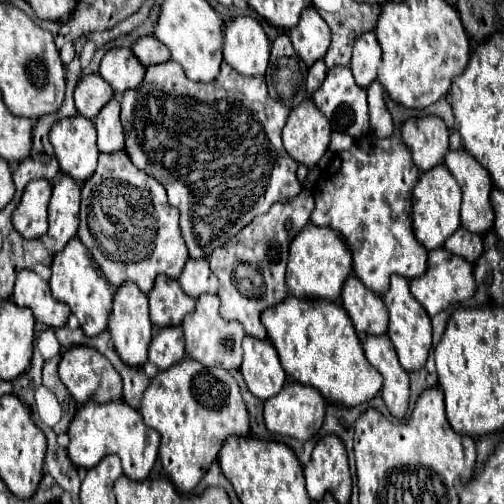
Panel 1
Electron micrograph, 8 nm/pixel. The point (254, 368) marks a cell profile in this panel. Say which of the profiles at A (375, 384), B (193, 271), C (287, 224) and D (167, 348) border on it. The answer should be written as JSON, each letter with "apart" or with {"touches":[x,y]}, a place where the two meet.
{"A":{"touches":[278,357]},"B":"apart","C":{"touches":[255,337]},"D":"apart"}

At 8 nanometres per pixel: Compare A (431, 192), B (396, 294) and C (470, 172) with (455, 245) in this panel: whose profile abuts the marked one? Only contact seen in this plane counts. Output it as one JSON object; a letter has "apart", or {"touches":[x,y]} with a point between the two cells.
{"A":{"touches":[451,235]},"B":"apart","C":{"touches":[471,232]}}

